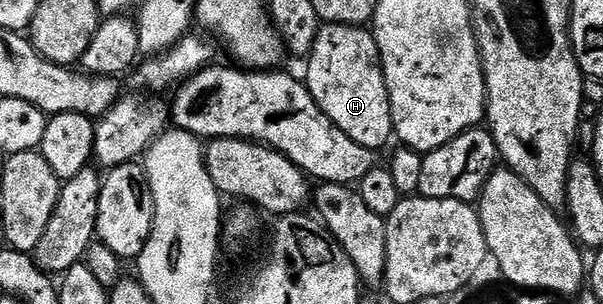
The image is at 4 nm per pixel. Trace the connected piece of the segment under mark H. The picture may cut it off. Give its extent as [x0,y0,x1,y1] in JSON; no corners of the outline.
[306,24,393,150]

